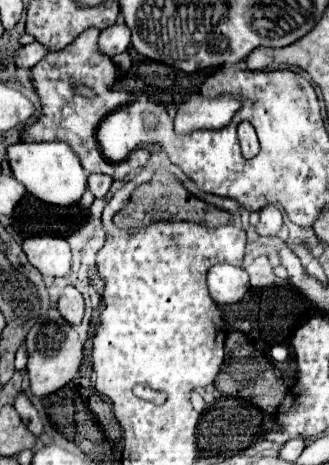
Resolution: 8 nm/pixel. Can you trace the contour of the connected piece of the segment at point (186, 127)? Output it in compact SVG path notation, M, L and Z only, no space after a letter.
M194 94L184 104L180 104L174 118L174 130L178 136L188 136L196 130L220 130L230 124L238 108L240 100L236 96L204 98Z

